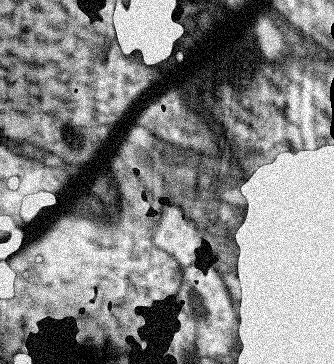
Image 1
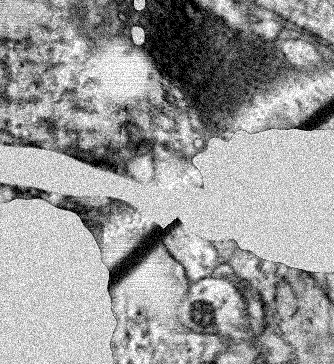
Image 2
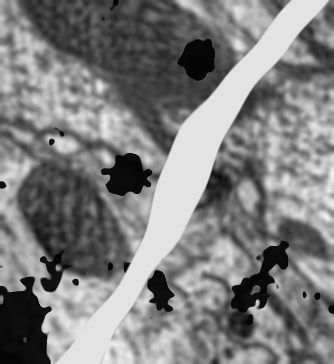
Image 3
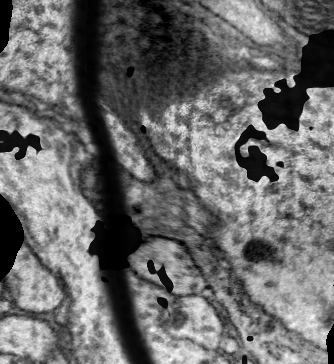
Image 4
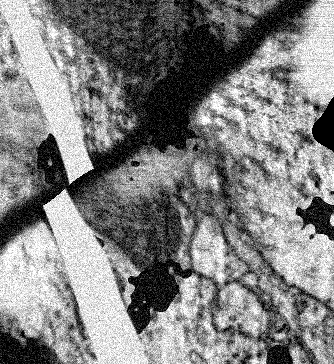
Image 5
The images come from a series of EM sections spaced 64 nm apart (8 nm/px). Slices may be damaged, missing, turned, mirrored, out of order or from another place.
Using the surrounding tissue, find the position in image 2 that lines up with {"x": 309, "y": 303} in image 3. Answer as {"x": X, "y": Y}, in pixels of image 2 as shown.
{"x": 279, "y": 274}

